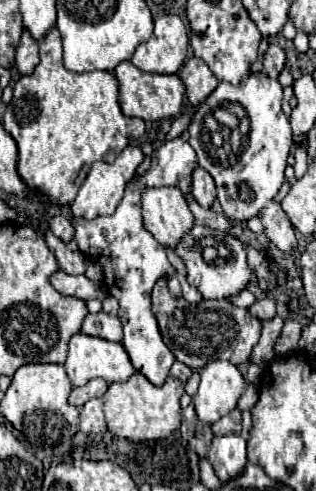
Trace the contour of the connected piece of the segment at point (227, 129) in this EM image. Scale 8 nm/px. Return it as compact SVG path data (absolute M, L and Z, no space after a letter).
M250 73L240 85L230 85L226 81L220 81L218 87L206 97L204 103L198 105L194 115L190 117L188 125L190 139L188 143L198 155L198 165L204 167L218 187L218 201L224 211L224 215L232 221L248 221L250 217L258 215L262 219L262 227L266 237L284 253L292 253L296 247L296 231L290 223L288 215L282 211L280 203L276 203L276 195L280 187L284 185L284 169L286 159L292 147L292 127L288 117L282 111L282 85L278 79L270 79L264 73Z

